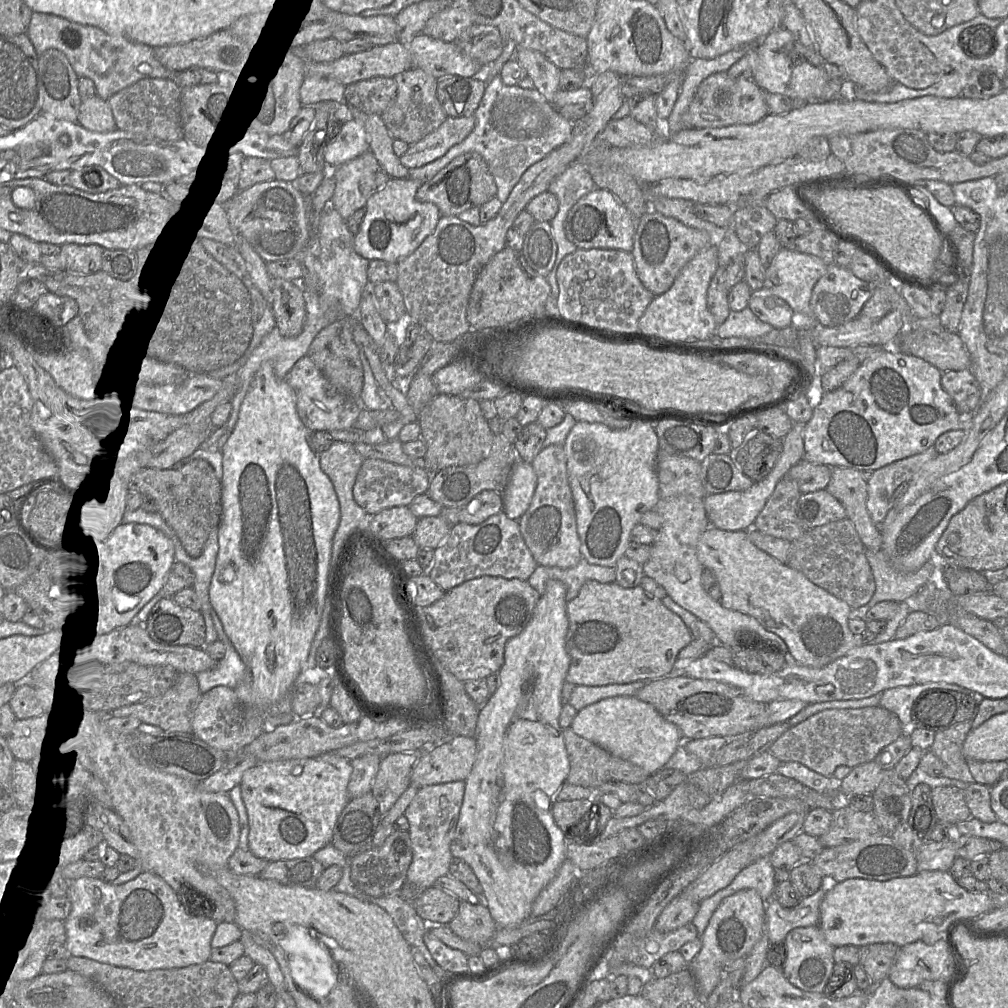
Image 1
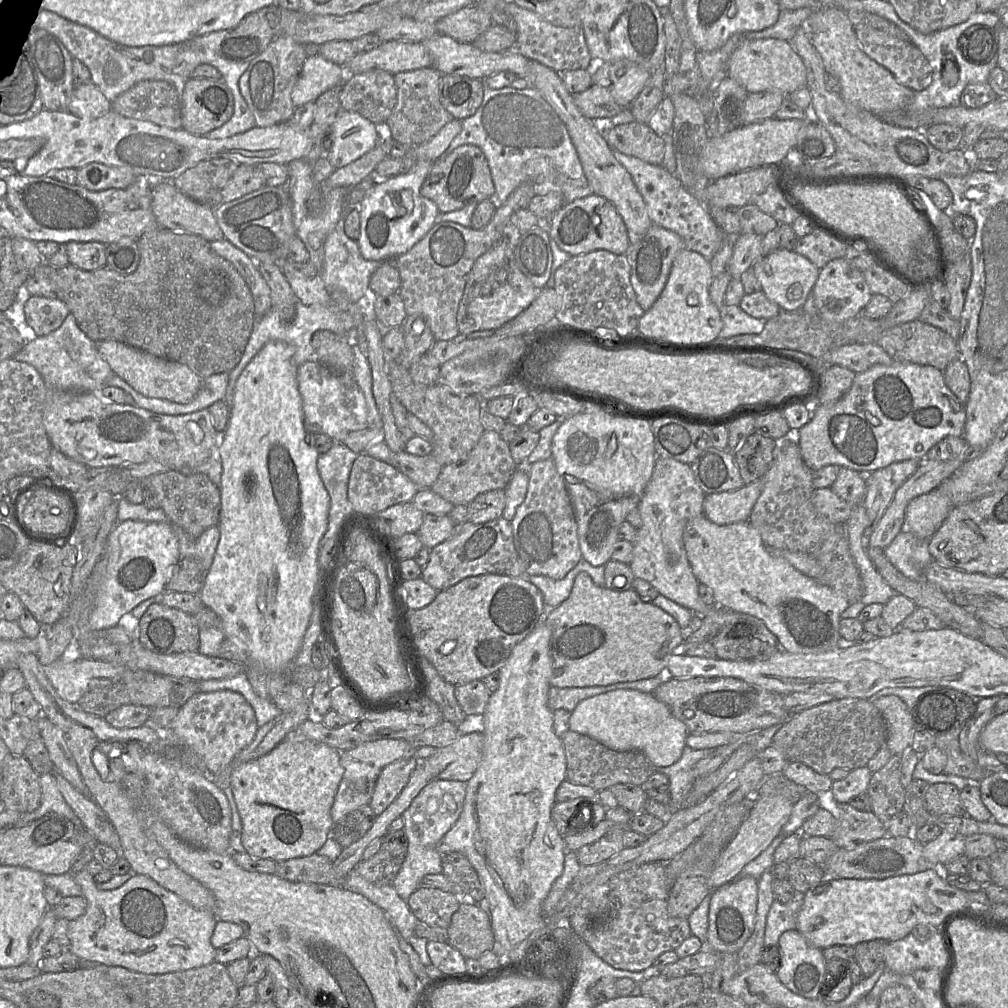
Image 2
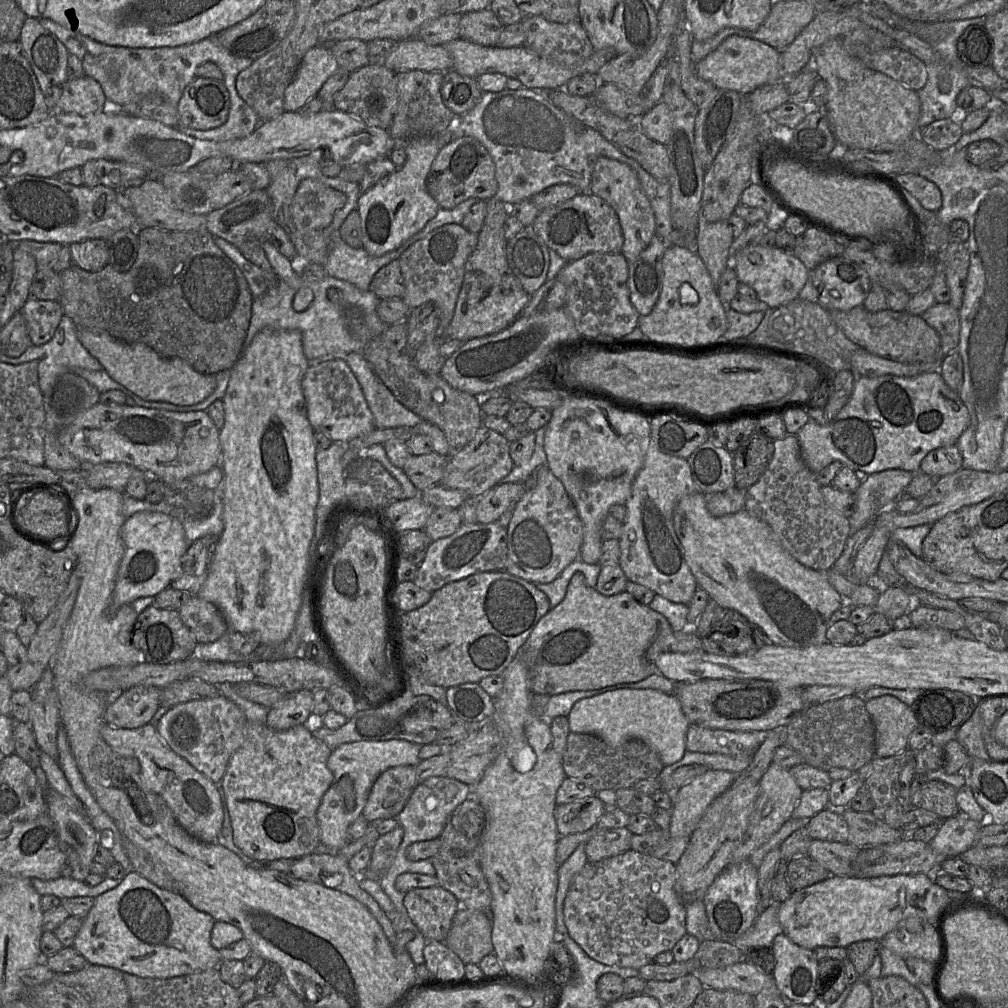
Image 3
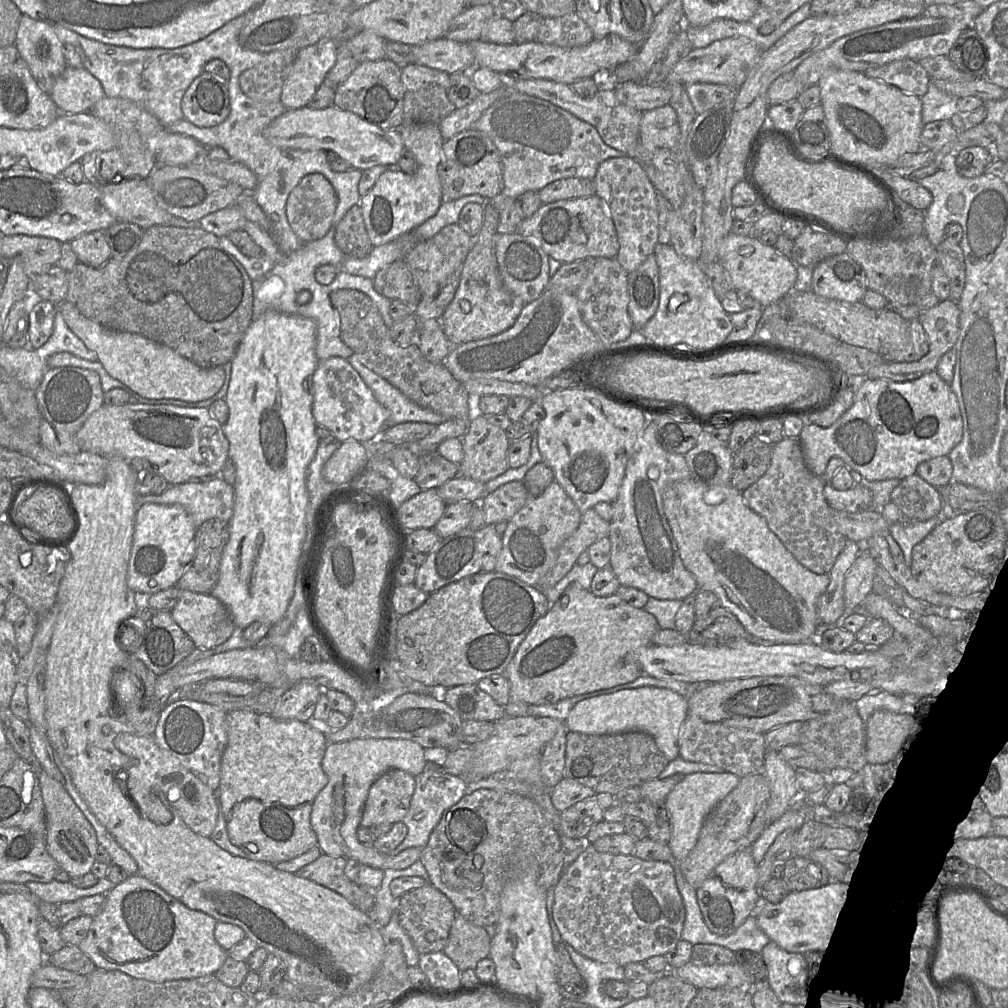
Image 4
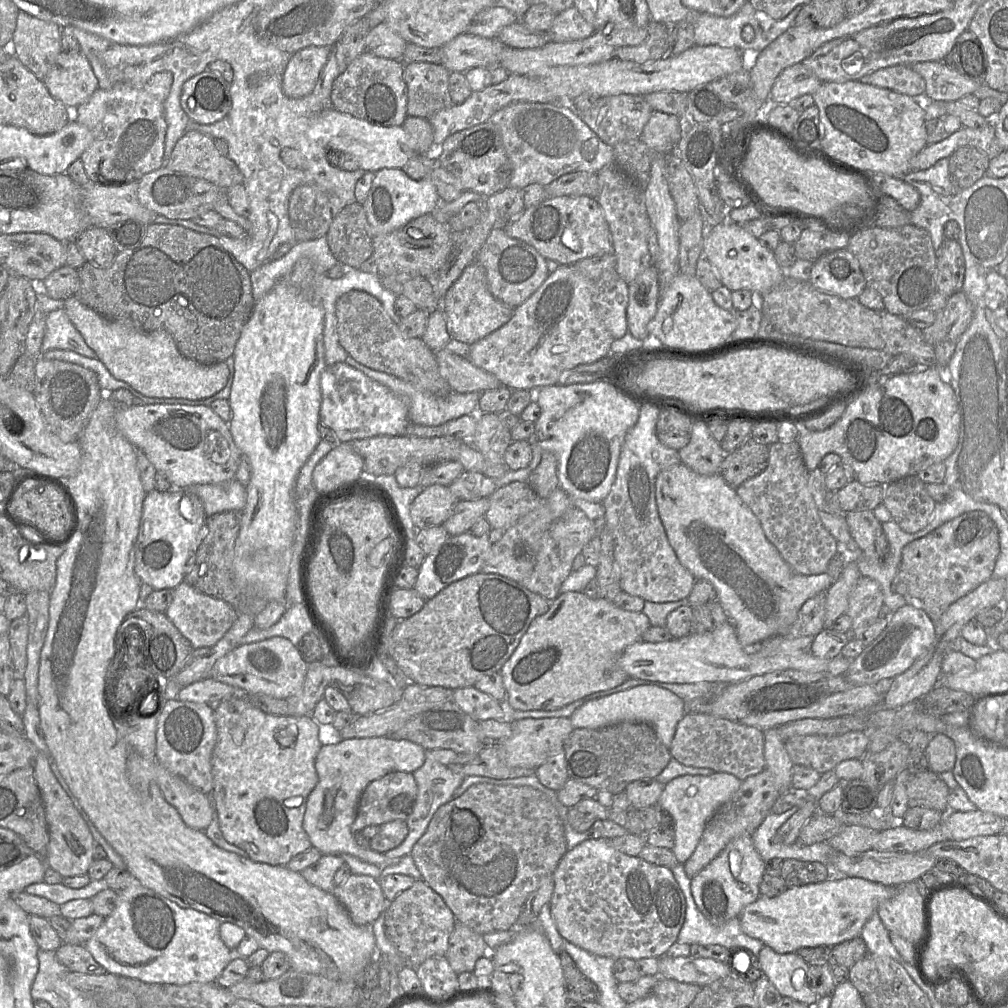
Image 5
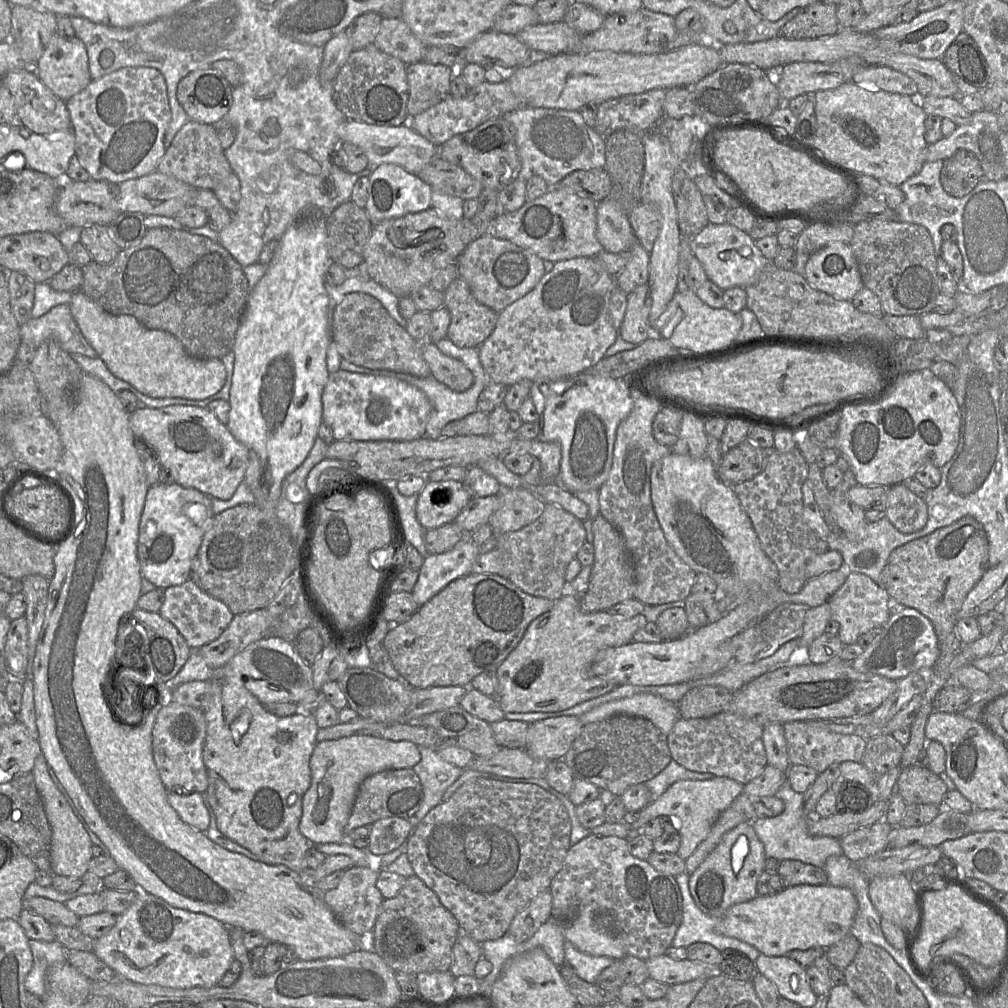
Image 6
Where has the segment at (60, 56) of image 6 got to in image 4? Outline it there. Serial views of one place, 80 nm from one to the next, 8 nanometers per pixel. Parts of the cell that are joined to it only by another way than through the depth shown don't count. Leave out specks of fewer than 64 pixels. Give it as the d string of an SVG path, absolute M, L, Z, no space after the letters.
M67 65L50 93L61 113L89 112L105 96L101 82L86 68Z

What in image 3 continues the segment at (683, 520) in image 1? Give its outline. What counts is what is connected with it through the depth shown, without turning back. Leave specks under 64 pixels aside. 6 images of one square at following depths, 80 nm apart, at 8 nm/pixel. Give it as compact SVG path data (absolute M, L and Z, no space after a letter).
M651 440L644 463L625 502L626 516L619 541L618 565L628 581L641 584L675 603L688 605L698 584L676 535L673 514L677 503L698 491L687 459L667 455Z

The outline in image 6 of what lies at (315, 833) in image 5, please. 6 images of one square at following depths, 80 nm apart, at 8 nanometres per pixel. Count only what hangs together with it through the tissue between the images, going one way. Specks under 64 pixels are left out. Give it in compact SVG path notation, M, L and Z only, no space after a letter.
M351 736L337 740L317 742L309 760L311 783L302 797L300 833L314 844L341 843L347 837L343 829L353 807L361 782L370 775L385 770L412 768L421 759L418 746L409 741L391 741L374 736Z

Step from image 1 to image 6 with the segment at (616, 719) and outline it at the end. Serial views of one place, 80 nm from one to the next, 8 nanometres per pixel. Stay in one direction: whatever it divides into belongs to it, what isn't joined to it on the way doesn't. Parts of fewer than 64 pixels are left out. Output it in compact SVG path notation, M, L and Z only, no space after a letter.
M637 693L631 697L610 701L579 716L584 725L615 715L637 716L649 720L665 736L679 718L678 704L651 693Z

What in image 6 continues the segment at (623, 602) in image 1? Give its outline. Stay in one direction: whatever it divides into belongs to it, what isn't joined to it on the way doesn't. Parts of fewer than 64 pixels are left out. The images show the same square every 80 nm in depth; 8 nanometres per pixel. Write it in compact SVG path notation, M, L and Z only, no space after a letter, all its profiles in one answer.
M564 593L549 611L530 623L519 644L495 671L501 709L505 714L559 712L615 689L614 683L591 676L589 667L600 651L634 642L634 634L647 623L642 613L626 619L610 611L583 612L576 594Z

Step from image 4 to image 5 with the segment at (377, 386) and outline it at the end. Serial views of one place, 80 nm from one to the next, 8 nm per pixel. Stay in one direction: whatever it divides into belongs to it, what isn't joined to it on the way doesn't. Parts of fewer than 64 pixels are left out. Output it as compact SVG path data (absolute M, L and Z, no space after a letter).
M348 355L348 357L346 358L345 363L361 371L372 380L382 384L394 394L399 396L407 406L407 415L410 423L420 424L424 426L439 426L461 416L475 414L476 412L478 412L479 398L481 395L480 392L458 393L452 391L446 396L437 396L415 389L411 384L395 376L368 368L358 363L350 355Z

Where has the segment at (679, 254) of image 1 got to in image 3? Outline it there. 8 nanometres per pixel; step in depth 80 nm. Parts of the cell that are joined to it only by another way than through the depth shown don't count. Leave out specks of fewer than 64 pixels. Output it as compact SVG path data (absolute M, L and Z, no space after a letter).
M655 235L637 259L629 262L630 301L640 316L650 314L658 301L663 281L662 260L669 246Z

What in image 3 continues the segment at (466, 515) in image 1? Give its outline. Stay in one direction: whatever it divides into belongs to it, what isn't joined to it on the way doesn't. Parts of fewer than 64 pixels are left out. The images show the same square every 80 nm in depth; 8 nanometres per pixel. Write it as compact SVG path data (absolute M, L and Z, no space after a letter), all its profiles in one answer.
M501 482L477 499L477 523L496 522L507 510L514 508L526 491L520 482Z

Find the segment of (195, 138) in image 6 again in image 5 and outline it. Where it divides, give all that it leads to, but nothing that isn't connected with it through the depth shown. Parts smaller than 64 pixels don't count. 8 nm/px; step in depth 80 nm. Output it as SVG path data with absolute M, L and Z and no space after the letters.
M188 130L183 134L165 166L207 180L220 188L243 184L244 181L236 163L218 151L215 139L196 130Z

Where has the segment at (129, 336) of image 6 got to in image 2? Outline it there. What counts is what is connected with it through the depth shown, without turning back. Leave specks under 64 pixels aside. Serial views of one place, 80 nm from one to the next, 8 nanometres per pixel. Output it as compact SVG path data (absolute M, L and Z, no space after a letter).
M116 340L95 343L99 354L108 363L112 372L138 393L149 398L159 398L181 404L189 403L197 395L204 379L184 364L158 358Z

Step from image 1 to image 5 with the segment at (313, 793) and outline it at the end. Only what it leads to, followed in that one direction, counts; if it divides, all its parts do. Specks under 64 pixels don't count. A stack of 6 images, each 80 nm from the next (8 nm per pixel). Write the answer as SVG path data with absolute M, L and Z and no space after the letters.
M238 693L214 706L217 739L211 757L211 801L215 805L220 830L227 842L245 850L248 858L254 862L286 866L293 857L312 847L302 822L308 795L318 782L315 758L322 745L318 739L320 729L311 714L266 714L243 695Z

